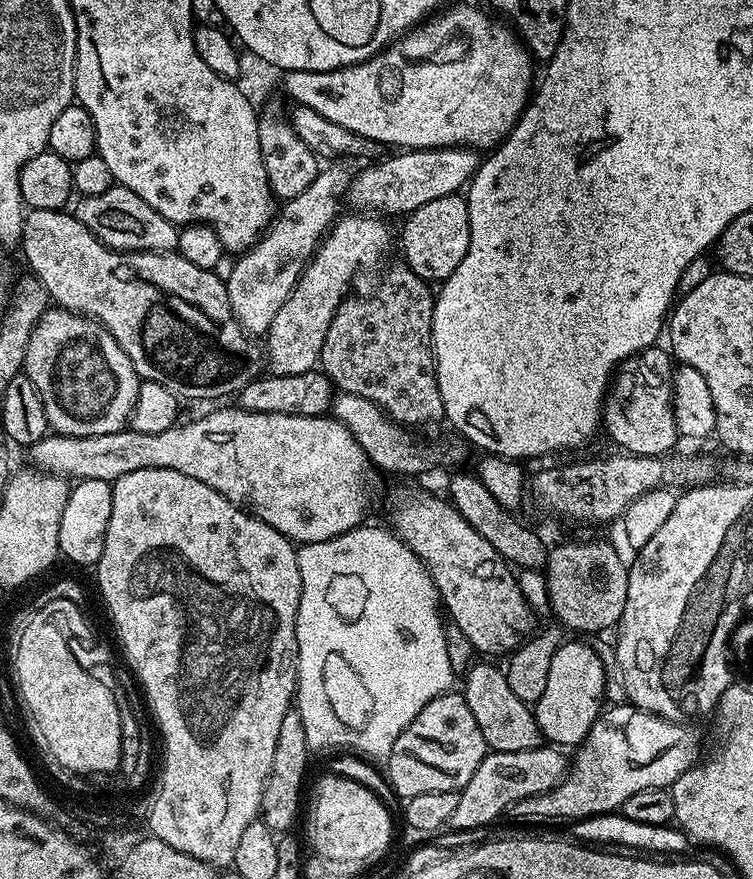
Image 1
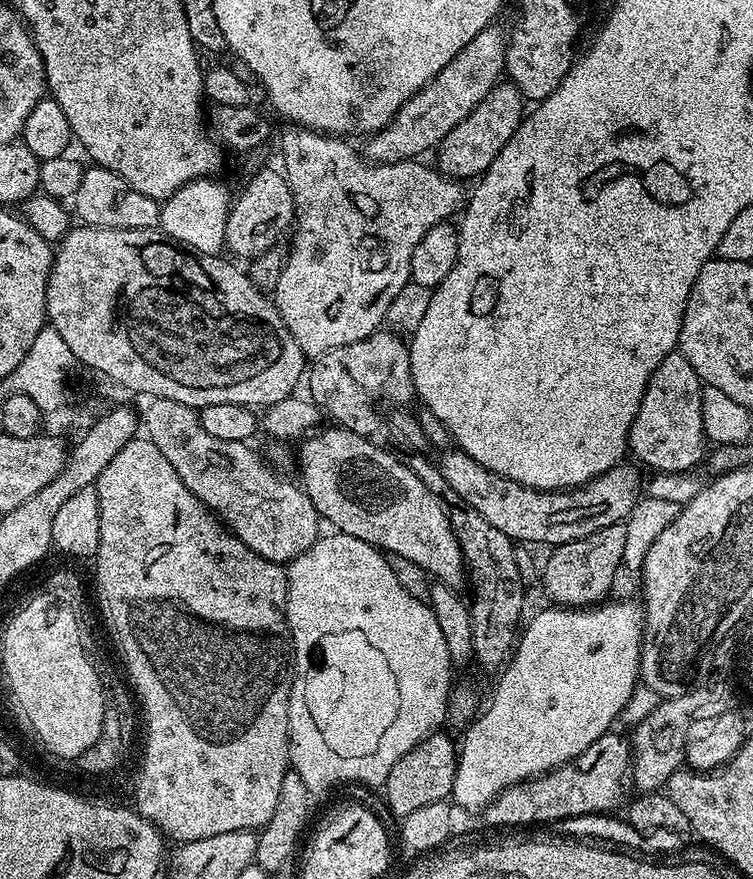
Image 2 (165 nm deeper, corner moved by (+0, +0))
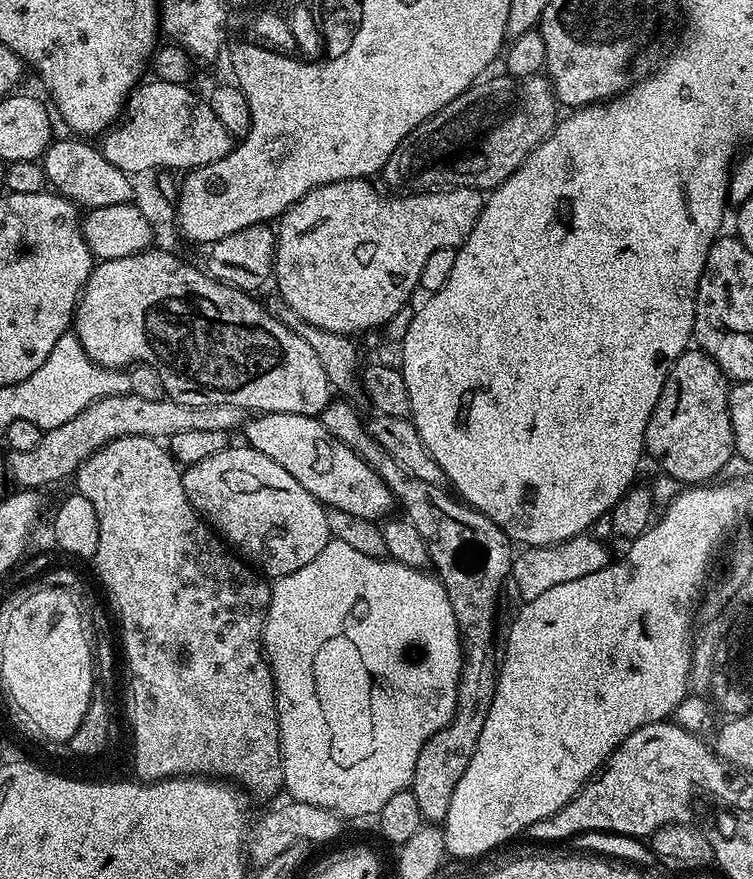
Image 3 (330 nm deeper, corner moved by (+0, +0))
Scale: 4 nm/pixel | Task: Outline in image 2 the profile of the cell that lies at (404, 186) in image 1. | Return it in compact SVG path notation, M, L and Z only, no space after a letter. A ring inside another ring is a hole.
M511 82L497 84L490 90L490 94L486 94L486 98L482 98L482 102L478 102L478 106L474 106L474 110L470 110L470 114L462 118L462 122L458 122L458 126L454 126L454 130L450 130L450 134L446 134L446 138L440 141L435 153L435 163L439 171L461 182L479 177L480 173L490 166L490 162L494 162L502 146L510 142L514 130L518 130L518 126L524 123L525 115L526 101L523 94Z

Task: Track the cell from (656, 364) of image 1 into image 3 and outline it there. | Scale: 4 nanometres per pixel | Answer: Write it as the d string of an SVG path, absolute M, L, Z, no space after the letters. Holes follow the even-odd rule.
M689 347L687 352L676 359L674 366L670 366L670 374L666 374L666 386L662 386L662 394L658 394L658 406L654 406L654 414L650 414L644 435L645 453L656 459L661 473L684 486L704 486L719 477L720 471L736 451L728 409L729 387L730 381L718 362L700 351L699 347Z

